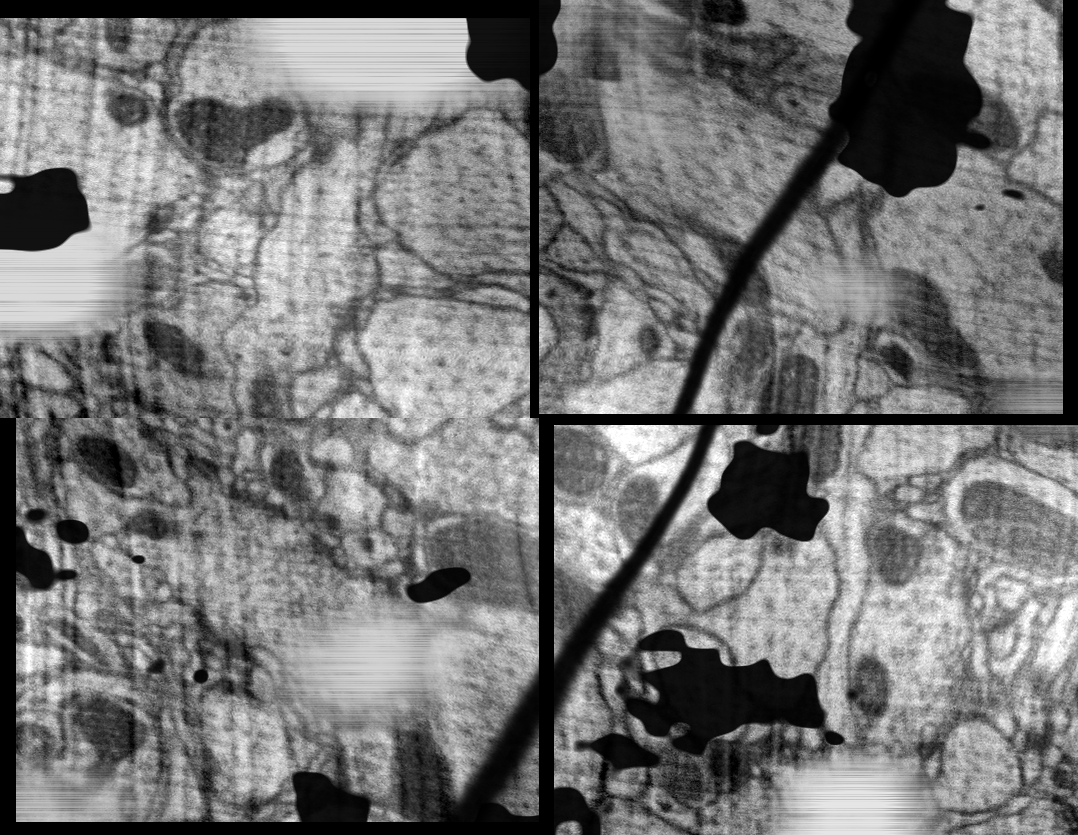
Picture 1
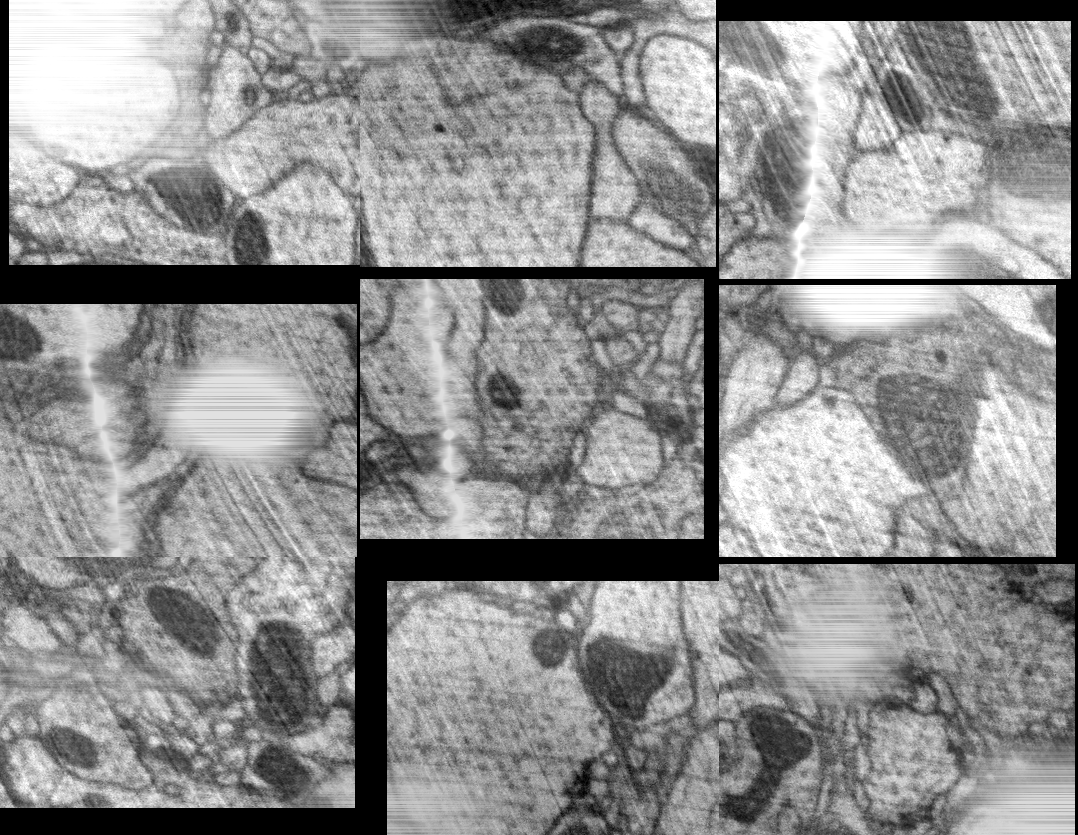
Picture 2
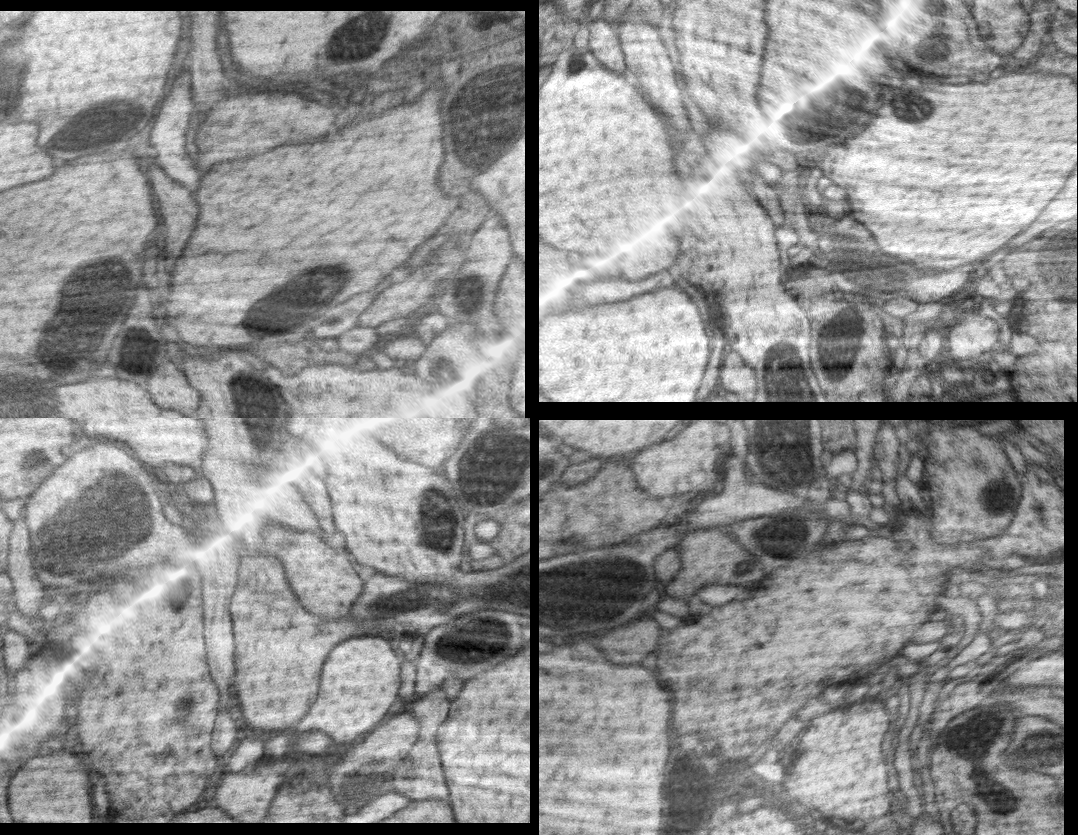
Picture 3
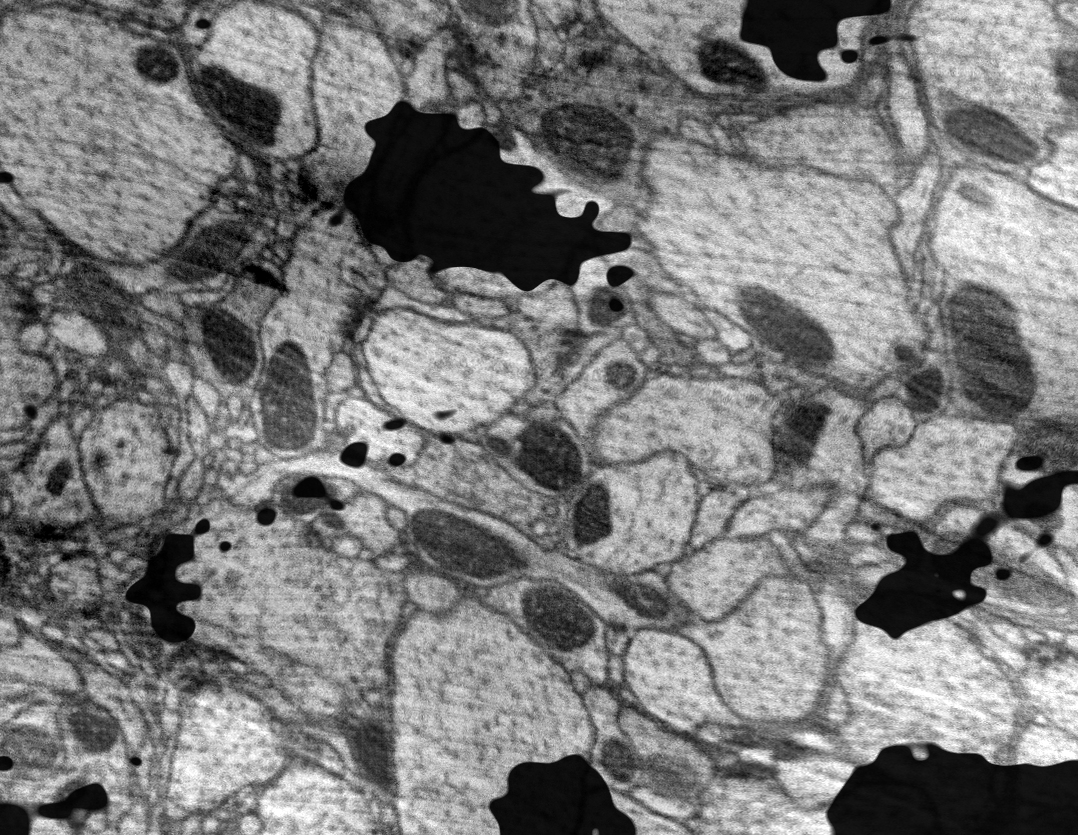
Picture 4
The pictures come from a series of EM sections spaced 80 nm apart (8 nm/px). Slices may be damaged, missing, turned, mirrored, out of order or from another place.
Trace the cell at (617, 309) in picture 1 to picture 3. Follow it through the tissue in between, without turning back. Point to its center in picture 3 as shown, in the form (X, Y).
(452, 371)

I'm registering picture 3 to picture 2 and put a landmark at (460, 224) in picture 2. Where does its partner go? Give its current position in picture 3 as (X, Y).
(569, 810)

